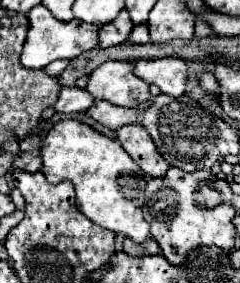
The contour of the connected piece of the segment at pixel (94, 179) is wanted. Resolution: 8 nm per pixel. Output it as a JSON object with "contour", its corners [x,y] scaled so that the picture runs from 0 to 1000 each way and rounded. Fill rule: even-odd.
{"contour":[[[267,420],[225,435],[175,512],[175,611],[208,647],[292,633],[317,661],[317,731],[400,795],[508,823],[567,859],[592,859],[625,830],[625,788],[600,774],[592,731],[567,703],[533,703],[508,675],[508,625],[525,625],[525,583],[558,583],[558,562],[492,512],[483,491],[442,484],[375,442]],[[475,703],[492,717],[475,717]],[[492,724],[492,731],[475,731]]]}

